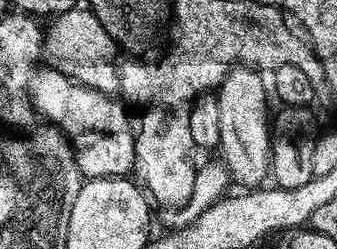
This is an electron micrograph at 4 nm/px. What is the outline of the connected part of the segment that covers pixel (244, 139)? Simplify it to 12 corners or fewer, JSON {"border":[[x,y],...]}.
{"border":[[254,67],[224,74],[219,162],[240,189],[272,166],[270,91]]}

